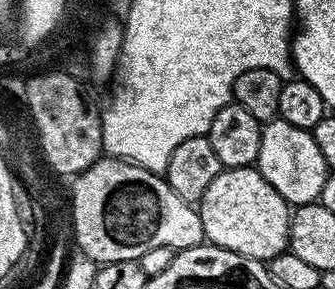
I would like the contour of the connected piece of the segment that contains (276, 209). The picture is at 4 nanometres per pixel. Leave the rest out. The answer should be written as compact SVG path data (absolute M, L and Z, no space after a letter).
M256 166L222 169L203 193L199 210L205 239L215 247L262 261L274 259L288 248L290 204L275 193Z

